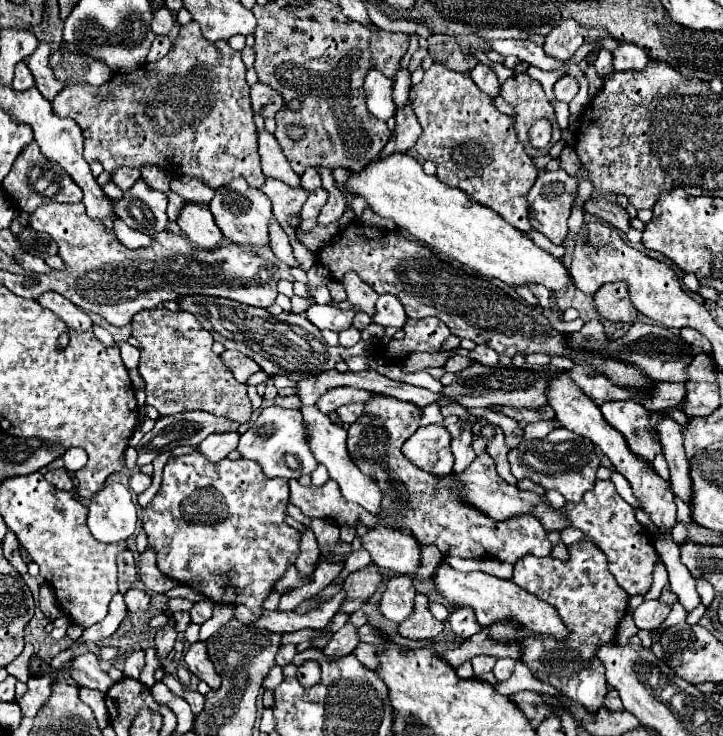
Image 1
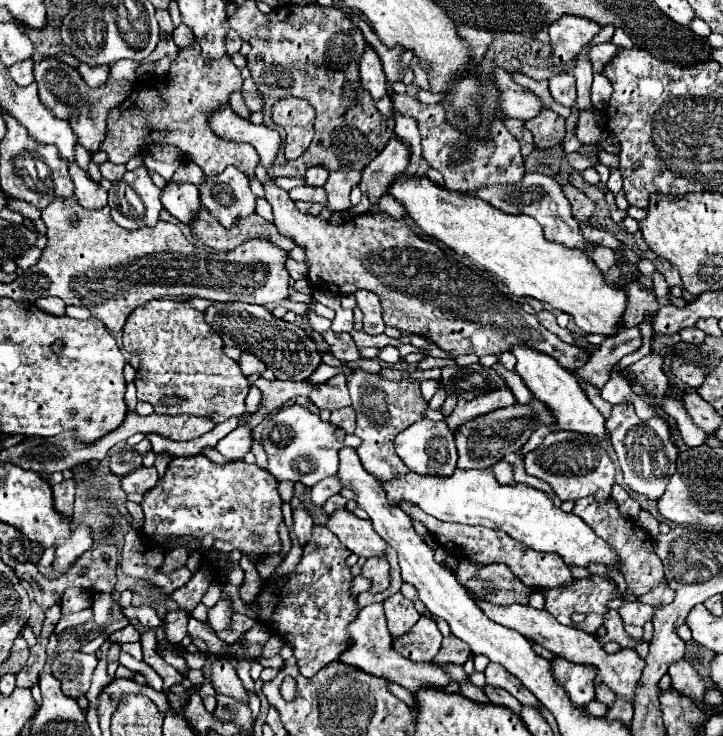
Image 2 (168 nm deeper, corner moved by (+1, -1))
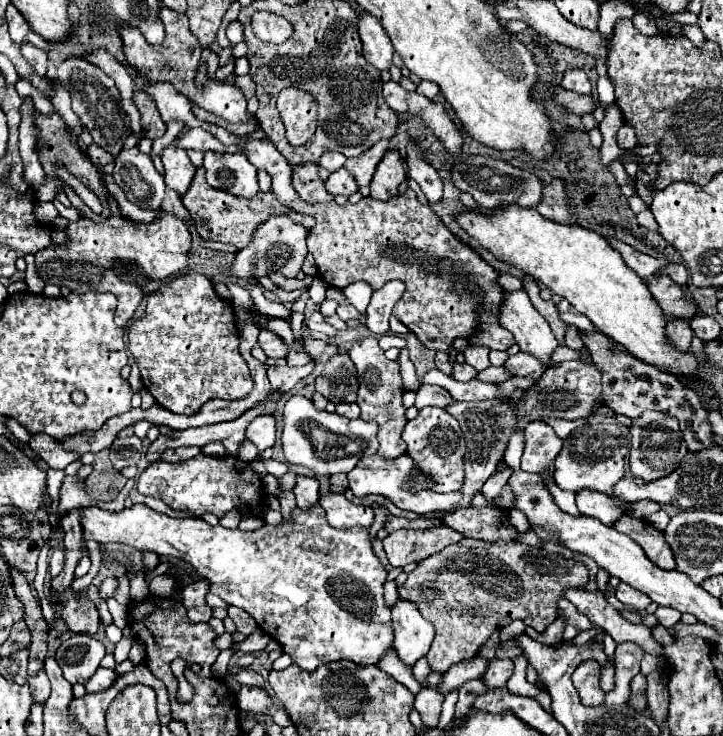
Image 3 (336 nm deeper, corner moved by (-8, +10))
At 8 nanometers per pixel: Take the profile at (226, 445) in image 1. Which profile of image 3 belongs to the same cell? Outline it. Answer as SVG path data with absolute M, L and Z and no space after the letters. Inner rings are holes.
M273 415L255 417L247 427L247 439L251 439L259 451L265 451L275 445L275 433L277 433L277 425Z

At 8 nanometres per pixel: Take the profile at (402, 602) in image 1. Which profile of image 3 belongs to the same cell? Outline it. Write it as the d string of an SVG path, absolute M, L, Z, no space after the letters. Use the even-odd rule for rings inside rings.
M397 601L393 611L393 629L395 629L395 651L399 659L413 669L417 659L425 657L433 639L435 629L433 625L423 619L417 605L411 601Z

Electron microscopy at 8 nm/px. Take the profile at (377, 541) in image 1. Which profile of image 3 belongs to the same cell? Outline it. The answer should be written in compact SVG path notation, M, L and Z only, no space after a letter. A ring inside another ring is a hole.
M327 493L319 497L319 505L325 509L327 523L335 529L347 529L353 525L371 527L373 521L373 509L365 505L355 505L345 499L345 495Z

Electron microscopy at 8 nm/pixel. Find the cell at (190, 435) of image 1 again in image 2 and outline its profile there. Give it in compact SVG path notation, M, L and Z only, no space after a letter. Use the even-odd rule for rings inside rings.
M142 440L136 446L126 446L122 452L110 456L110 468L116 476L126 476L142 466L142 458L152 450L152 444Z

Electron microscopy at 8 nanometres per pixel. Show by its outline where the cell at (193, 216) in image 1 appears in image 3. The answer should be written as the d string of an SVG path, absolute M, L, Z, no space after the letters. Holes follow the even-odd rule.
M169 145L161 153L161 161L165 165L165 185L183 195L195 177L195 167L191 165L187 151L177 145Z

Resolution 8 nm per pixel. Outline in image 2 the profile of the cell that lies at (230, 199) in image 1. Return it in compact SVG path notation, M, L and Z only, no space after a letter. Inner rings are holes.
M226 168L200 186L202 206L224 226L232 228L238 218L256 212L256 196L250 190L248 176L238 168Z

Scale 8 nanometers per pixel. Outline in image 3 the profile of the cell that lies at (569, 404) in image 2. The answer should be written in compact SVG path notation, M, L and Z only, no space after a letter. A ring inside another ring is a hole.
M525 289L505 291L505 305L497 313L499 325L513 333L521 351L535 355L551 365L551 353L557 349L557 339L549 323L531 305Z

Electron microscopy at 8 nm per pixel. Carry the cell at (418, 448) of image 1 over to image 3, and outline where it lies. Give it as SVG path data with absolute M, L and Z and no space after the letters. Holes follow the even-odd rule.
M423 407L415 419L405 425L403 441L407 443L407 455L415 461L417 473L425 473L433 479L433 491L451 493L463 485L463 457L465 439L457 425L457 419L445 413L441 407Z

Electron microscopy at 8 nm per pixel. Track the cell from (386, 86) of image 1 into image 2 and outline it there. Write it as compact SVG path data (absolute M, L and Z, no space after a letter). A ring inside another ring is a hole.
M366 46L366 52L360 60L360 80L362 80L362 86L374 98L374 102L378 102L382 96L388 94L386 92L386 76L384 76L380 58L370 46Z

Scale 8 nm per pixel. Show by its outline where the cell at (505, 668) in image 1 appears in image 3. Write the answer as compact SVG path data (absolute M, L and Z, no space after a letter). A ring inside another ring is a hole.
M491 659L487 671L483 673L483 681L489 689L505 687L513 673L513 661L511 659Z

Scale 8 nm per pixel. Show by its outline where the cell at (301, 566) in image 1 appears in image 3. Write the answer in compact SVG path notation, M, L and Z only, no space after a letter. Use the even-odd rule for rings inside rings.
M297 475L293 493L297 497L297 507L309 509L309 505L315 505L317 499L319 499L319 481L313 479L313 477Z

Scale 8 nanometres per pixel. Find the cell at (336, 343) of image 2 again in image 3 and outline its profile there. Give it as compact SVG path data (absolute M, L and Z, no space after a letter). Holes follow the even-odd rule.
M313 311L309 317L305 317L303 321L311 331L319 331L319 333L325 333L325 335L337 335L337 329L333 329L331 325L327 325L323 319L321 319L321 313L319 311Z

